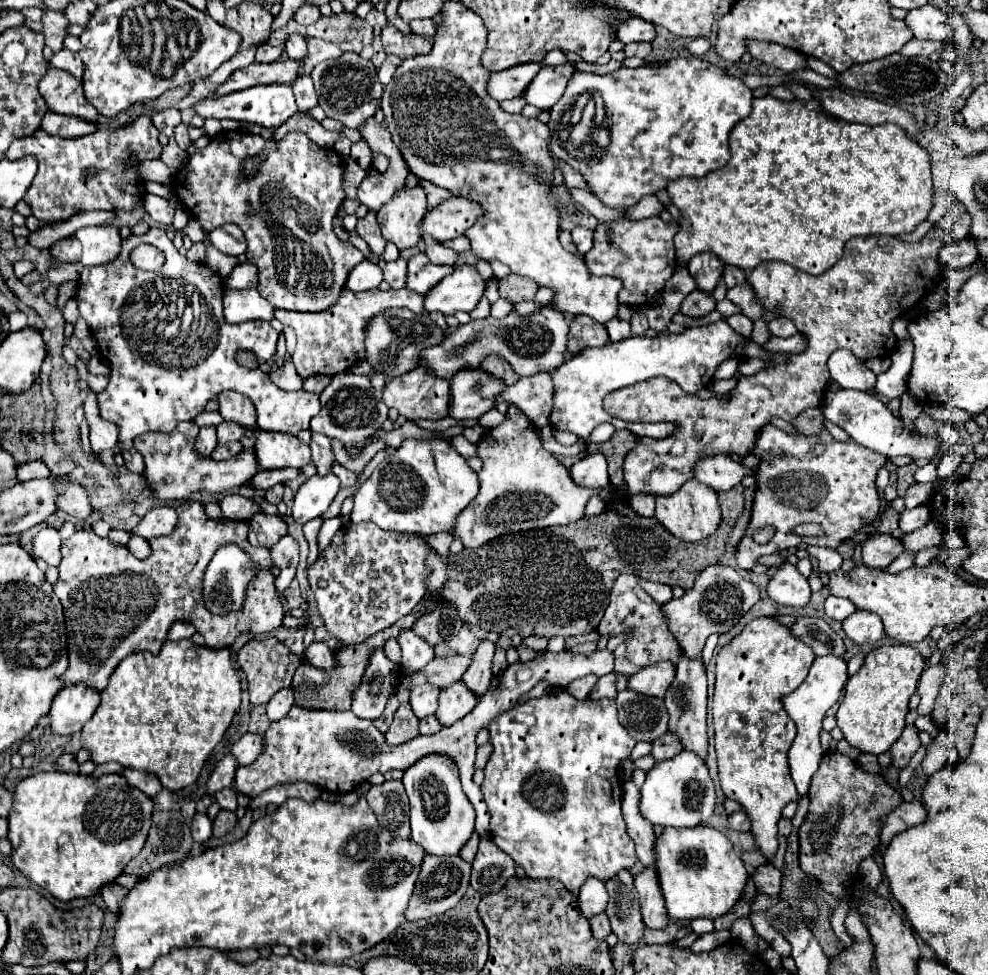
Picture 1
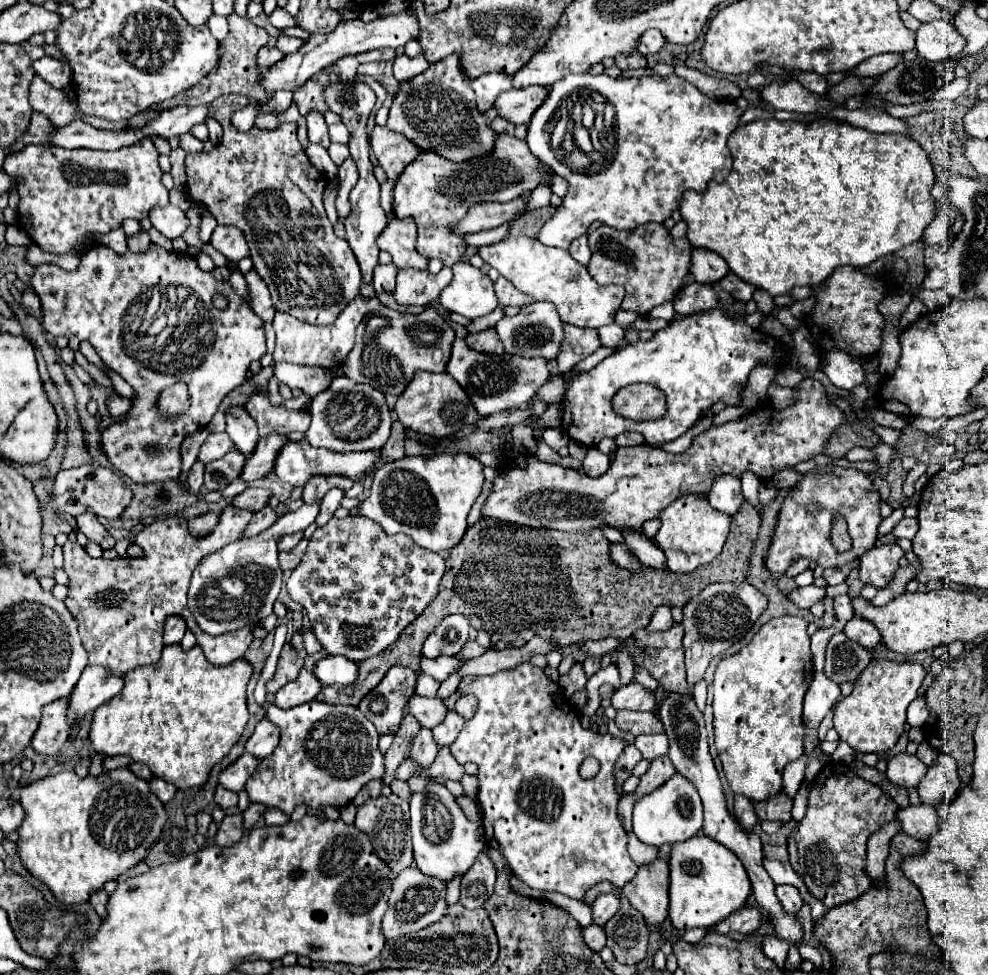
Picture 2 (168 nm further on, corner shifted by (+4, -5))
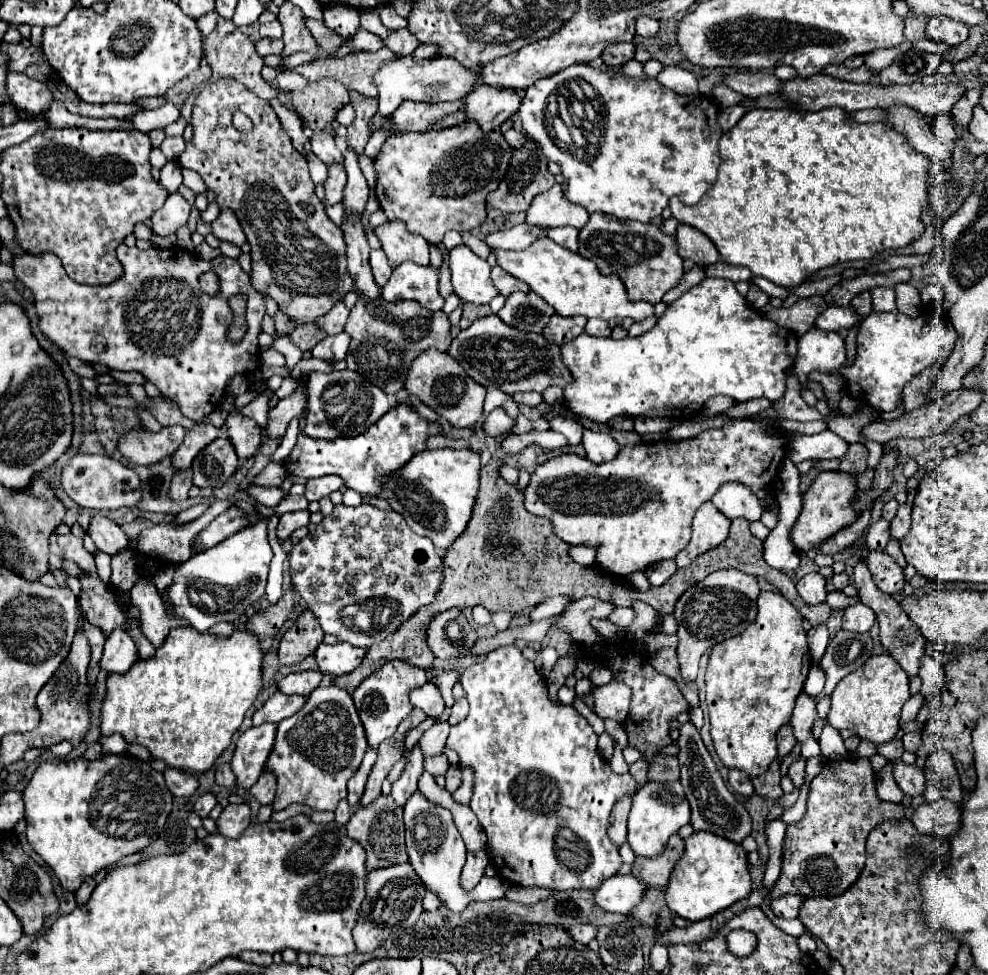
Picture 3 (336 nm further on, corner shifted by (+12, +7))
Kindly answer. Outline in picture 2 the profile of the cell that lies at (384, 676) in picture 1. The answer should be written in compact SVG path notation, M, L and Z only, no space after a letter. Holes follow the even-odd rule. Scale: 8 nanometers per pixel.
M395 665L359 703L359 711L375 725L379 735L395 735L399 731L407 715L407 703L415 695L417 677L415 671Z

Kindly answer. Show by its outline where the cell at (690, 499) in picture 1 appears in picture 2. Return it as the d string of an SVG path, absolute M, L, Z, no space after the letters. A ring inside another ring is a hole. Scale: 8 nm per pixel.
M687 495L677 499L667 509L661 511L659 519L663 525L657 531L655 541L665 551L669 569L681 575L695 571L699 565L711 563L721 553L731 527L731 517L721 515L721 511L713 511L707 499L699 495Z

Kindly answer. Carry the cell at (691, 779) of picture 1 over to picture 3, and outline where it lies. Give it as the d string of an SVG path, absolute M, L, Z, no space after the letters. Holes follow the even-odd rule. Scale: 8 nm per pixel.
M645 783L633 797L633 807L629 813L629 835L627 843L635 851L635 855L657 857L667 839L675 835L683 825L689 823L689 803L685 799L681 783Z

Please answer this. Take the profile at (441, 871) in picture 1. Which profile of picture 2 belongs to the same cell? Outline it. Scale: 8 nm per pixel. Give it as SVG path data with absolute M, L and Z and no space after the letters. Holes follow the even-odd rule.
M409 867L409 869L401 871L399 877L393 881L387 903L389 903L389 907L383 917L381 931L383 931L385 939L391 941L391 939L407 935L407 933L417 933L417 931L429 927L431 923L437 923L445 915L445 911L447 911L445 883L441 883L439 879L429 879L419 869Z

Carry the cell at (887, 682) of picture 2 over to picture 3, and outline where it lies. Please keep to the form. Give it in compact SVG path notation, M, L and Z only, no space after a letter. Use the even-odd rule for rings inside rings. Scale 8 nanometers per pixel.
M871 655L861 671L849 673L841 683L837 683L831 693L831 711L827 723L835 729L849 729L861 739L875 745L893 739L899 731L901 707L909 699L909 675L901 671L901 665L889 655Z

